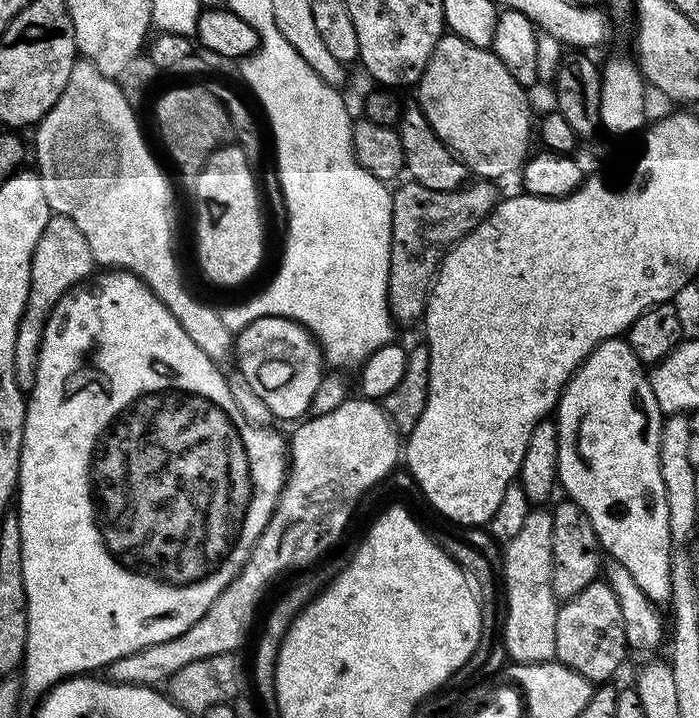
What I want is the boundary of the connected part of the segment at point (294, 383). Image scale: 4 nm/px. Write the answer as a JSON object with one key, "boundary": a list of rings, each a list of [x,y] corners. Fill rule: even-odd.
{"boundary":[[[263,316],[235,333],[234,364],[240,367],[239,375],[250,382],[250,390],[270,406],[276,418],[303,417],[311,409],[314,390],[326,375],[326,361],[316,339],[298,322],[281,316]]]}

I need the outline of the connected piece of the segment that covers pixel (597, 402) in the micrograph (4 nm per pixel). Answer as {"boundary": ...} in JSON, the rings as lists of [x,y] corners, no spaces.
{"boundary":[[[613,338],[602,342],[590,353],[576,369],[576,373],[568,379],[560,394],[560,403],[554,409],[554,419],[558,430],[558,484],[561,489],[565,488],[567,499],[573,500],[580,509],[590,518],[590,526],[594,526],[594,534],[598,534],[598,542],[605,553],[608,552],[613,561],[626,570],[630,570],[634,582],[642,586],[642,590],[657,606],[664,606],[672,600],[672,539],[670,538],[670,506],[666,506],[666,482],[662,482],[662,470],[660,469],[660,435],[666,419],[665,413],[661,412],[658,402],[654,398],[654,390],[650,390],[648,372],[645,365],[640,363],[639,358],[630,350],[627,339]]]}

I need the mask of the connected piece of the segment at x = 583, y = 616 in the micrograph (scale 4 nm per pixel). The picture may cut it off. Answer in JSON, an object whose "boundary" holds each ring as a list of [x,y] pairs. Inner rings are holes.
{"boundary":[[[597,578],[590,586],[586,586],[586,590],[582,590],[582,594],[576,594],[557,607],[554,650],[559,663],[582,674],[582,678],[591,680],[596,686],[611,681],[612,675],[623,666],[624,655],[629,655],[630,649],[626,642],[622,610],[607,580]]]}

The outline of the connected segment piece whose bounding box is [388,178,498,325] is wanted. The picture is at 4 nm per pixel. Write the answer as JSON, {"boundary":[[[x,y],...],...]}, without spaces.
{"boundary":[[[483,178],[473,179],[458,190],[429,190],[407,182],[392,192],[392,233],[390,234],[390,278],[388,309],[397,325],[423,321],[428,294],[446,254],[474,226],[488,217],[498,203],[497,185]]]}

